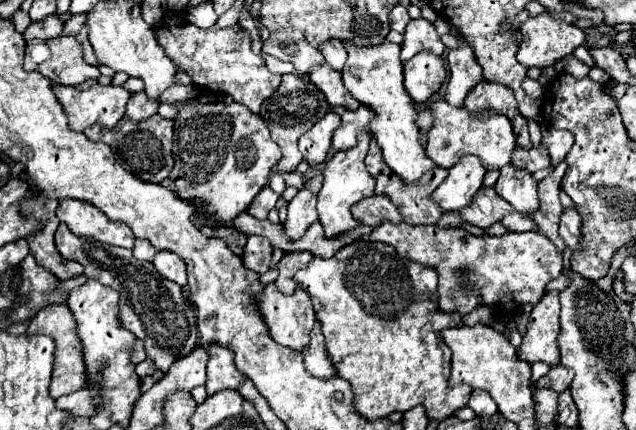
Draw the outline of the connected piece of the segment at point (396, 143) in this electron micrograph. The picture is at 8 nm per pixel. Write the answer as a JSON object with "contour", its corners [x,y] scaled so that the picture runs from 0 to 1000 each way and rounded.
{"contour":[[[602,95],[599,105],[586,109],[558,109],[542,105],[549,119],[546,147],[536,165],[539,193],[549,216],[580,253],[590,258],[593,277],[586,277],[586,319],[593,323],[605,379],[637,421],[656,421],[668,398],[681,393],[684,379],[665,351],[659,333],[659,295],[656,295],[656,244],[643,226],[634,202],[634,147],[627,137],[631,109],[615,95]]]}

